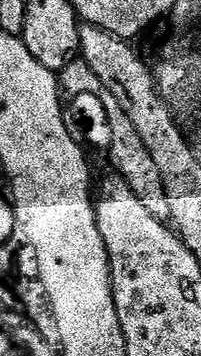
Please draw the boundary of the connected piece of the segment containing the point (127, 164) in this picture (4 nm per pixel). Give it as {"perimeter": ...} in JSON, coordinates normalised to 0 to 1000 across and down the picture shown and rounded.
{"perimeter":[[[383,160],[358,169],[358,177],[313,191],[289,211],[289,230],[303,244],[303,258],[323,275],[358,281],[388,267],[423,261],[458,261],[458,267],[498,270],[512,278],[517,301],[542,317],[547,354],[557,365],[562,402],[537,421],[552,458],[572,466],[572,483],[597,489],[647,531],[672,542],[672,551],[706,565],[746,598],[791,618],[841,624],[846,570],[826,553],[821,522],[806,520],[806,497],[791,494],[786,463],[771,461],[761,441],[746,435],[726,407],[706,399],[706,385],[687,379],[687,362],[652,348],[647,329],[632,326],[627,312],[607,306],[602,284],[562,267],[537,264],[537,250],[517,230],[488,219],[488,211],[448,194],[438,174],[413,160]]]}

